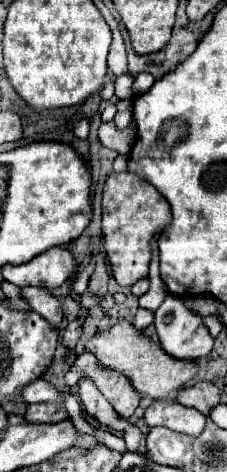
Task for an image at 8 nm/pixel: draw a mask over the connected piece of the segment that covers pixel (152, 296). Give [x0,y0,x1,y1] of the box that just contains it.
[139,229,167,311]

